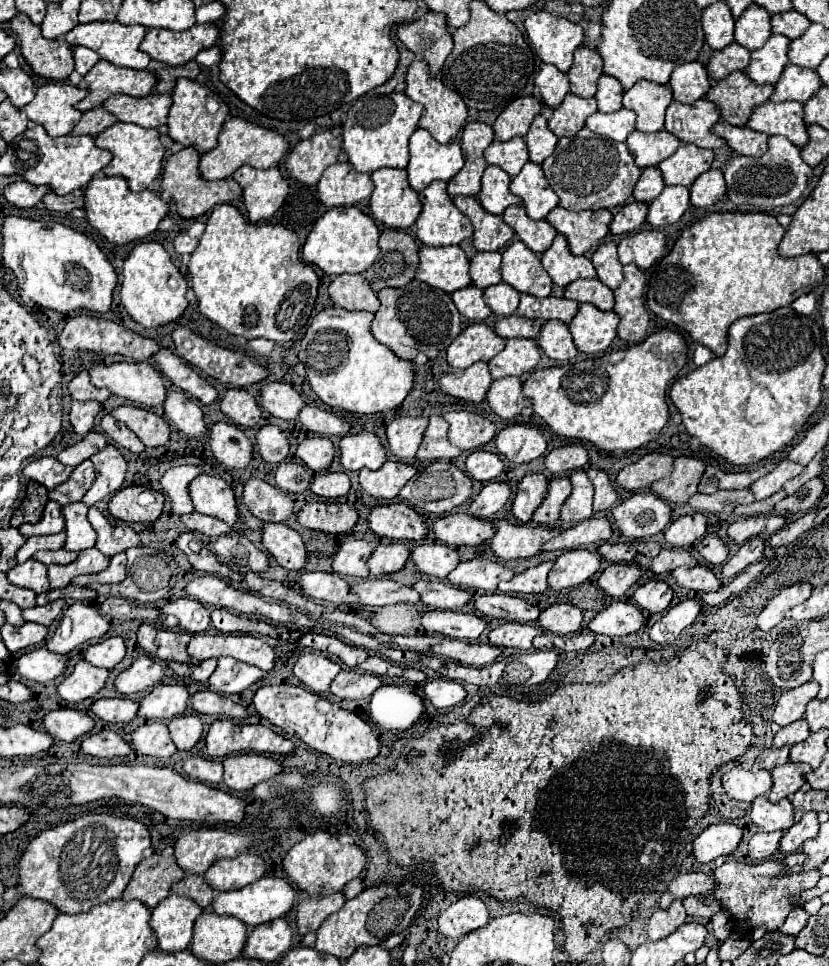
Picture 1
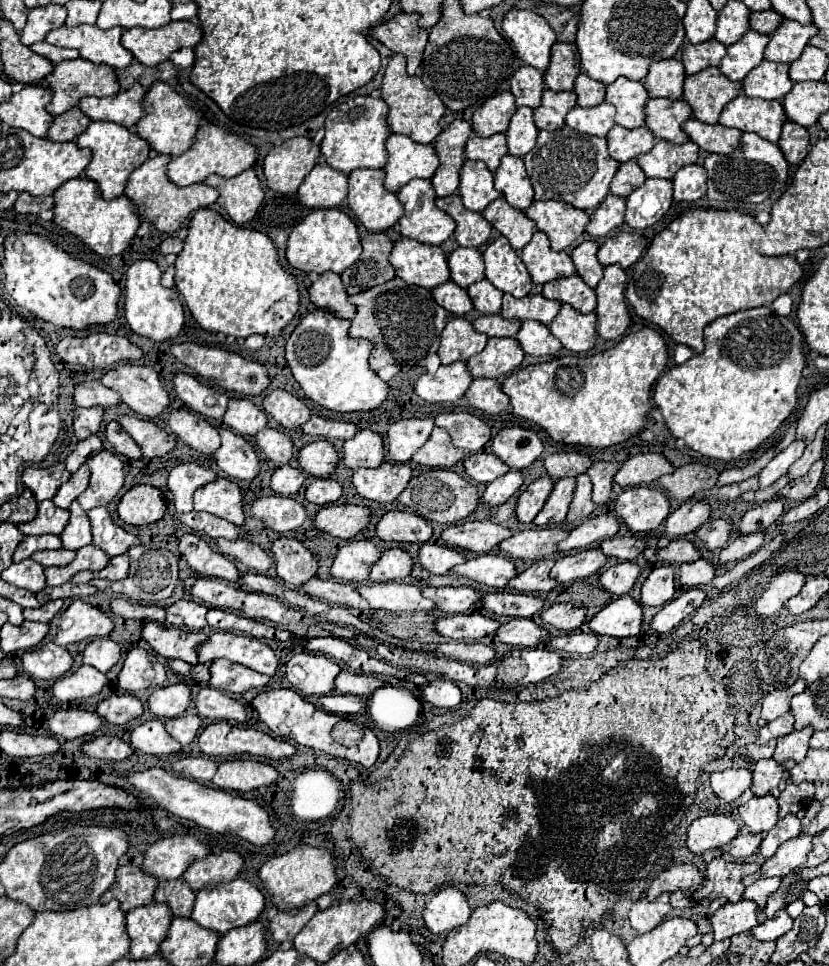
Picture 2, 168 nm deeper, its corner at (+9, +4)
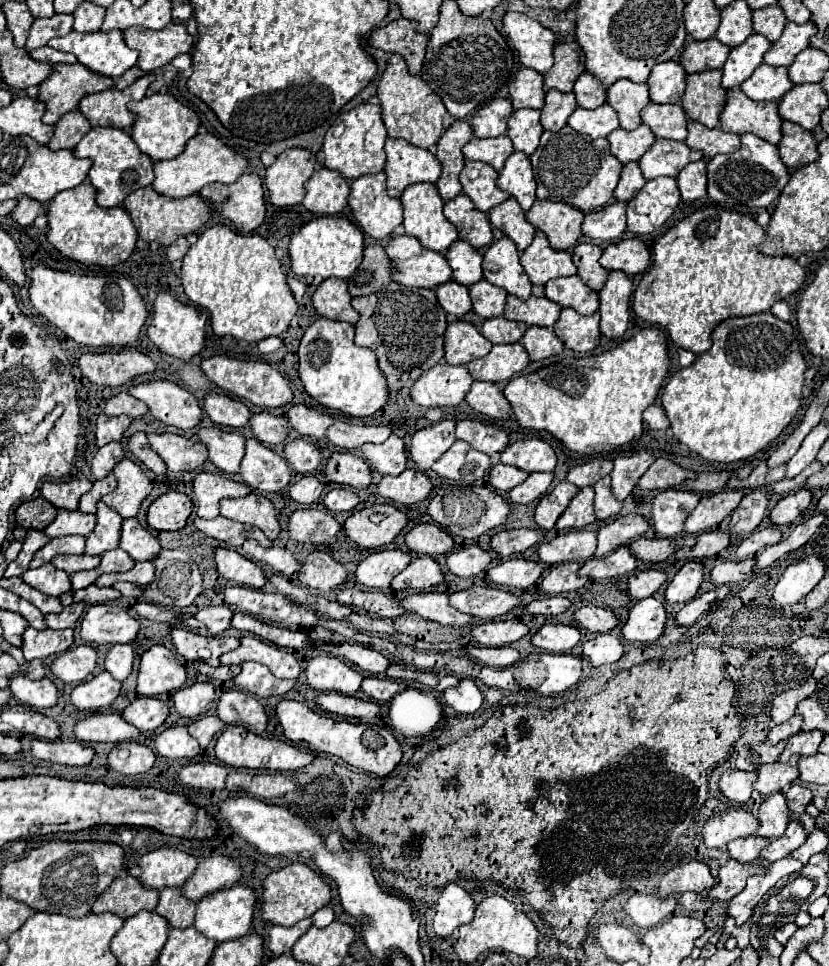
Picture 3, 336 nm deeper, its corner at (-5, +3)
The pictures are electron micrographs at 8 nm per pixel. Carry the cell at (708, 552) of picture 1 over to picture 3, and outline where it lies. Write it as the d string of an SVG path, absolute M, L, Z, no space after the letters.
M753 490L747 496L743 496L739 506L731 514L729 530L735 534L753 532L761 524L767 504L769 504L769 494L765 490Z

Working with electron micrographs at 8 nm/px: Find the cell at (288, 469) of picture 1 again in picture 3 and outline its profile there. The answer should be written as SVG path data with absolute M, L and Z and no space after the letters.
M307 474L307 476L303 476L301 480L289 484L289 496L291 496L293 500L305 504L305 506L313 504L313 502L321 496L321 492L323 492L321 480L317 480L317 478L311 476L311 474Z

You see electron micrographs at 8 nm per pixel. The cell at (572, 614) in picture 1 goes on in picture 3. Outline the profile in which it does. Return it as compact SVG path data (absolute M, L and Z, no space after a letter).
M583 606L573 614L573 620L589 632L609 632L617 626L617 616L611 610L597 608L597 606Z

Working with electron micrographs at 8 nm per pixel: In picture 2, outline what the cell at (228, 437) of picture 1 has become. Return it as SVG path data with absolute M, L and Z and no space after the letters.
M225 427L219 429L219 435L223 443L213 455L219 469L233 479L255 479L259 475L259 455L253 445L243 435L235 435L231 429Z

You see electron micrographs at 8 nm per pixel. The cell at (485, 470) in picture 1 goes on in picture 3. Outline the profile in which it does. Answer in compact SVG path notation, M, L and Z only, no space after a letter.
M495 464L491 470L489 470L489 484L501 492L509 492L511 488L515 488L517 484L525 482L529 474L515 468L515 466L507 466L507 464Z

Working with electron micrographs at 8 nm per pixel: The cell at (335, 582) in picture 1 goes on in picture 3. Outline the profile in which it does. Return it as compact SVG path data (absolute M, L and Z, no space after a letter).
M341 588L337 590L337 602L353 606L355 610L365 610L371 616L379 618L397 618L405 610L399 606L399 602L391 596L385 596L383 592L361 592L361 590L349 590Z

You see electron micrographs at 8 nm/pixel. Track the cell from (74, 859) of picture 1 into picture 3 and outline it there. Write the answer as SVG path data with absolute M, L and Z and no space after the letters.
M45 842L3 868L1 890L37 912L57 912L69 918L81 918L91 912L97 896L111 886L123 870L123 864L125 852L115 842Z

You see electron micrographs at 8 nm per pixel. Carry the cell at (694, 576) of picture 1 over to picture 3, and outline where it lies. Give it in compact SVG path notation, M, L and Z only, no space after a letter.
M743 560L743 562L717 562L711 570L711 582L721 586L721 584L737 584L743 582L751 576L755 560Z

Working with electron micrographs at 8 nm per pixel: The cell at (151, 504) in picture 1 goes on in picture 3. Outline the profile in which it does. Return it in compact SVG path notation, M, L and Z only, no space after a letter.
M181 492L161 494L147 512L147 524L155 530L181 530L193 510L191 498Z

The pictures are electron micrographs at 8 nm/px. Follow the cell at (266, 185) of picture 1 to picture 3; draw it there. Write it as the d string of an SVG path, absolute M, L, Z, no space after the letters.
M247 172L233 184L207 184L201 192L203 198L213 202L213 210L235 222L239 232L249 234L265 218L265 190L259 174Z

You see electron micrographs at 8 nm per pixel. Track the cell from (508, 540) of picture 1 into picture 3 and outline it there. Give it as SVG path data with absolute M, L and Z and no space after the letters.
M569 530L561 532L561 536L551 538L549 542L541 542L537 548L537 556L547 564L561 562L585 562L595 552L595 532L591 530Z

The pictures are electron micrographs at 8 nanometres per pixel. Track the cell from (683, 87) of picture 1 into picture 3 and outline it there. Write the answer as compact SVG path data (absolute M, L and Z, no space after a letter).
M661 62L651 70L649 94L655 104L681 104L687 72L679 62Z

